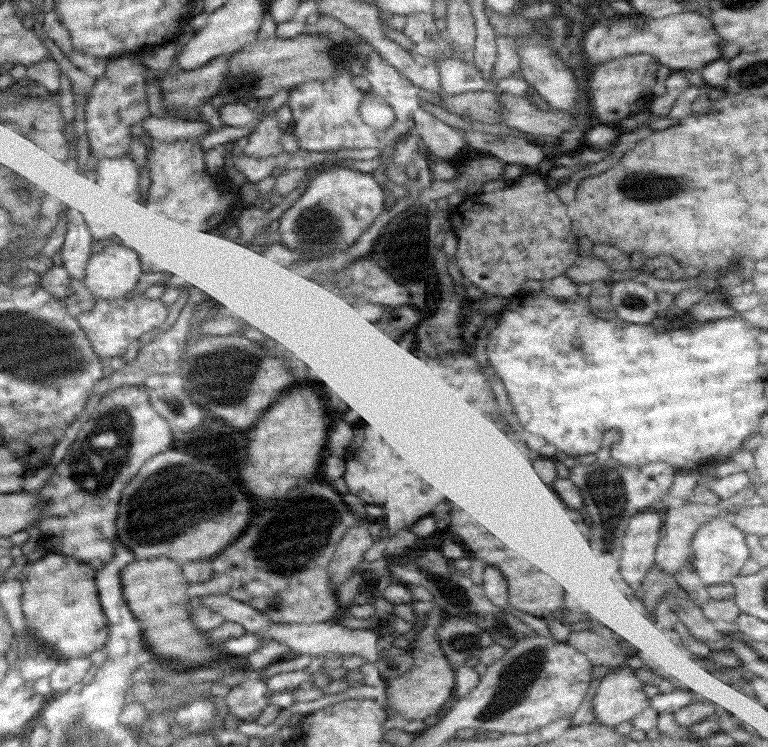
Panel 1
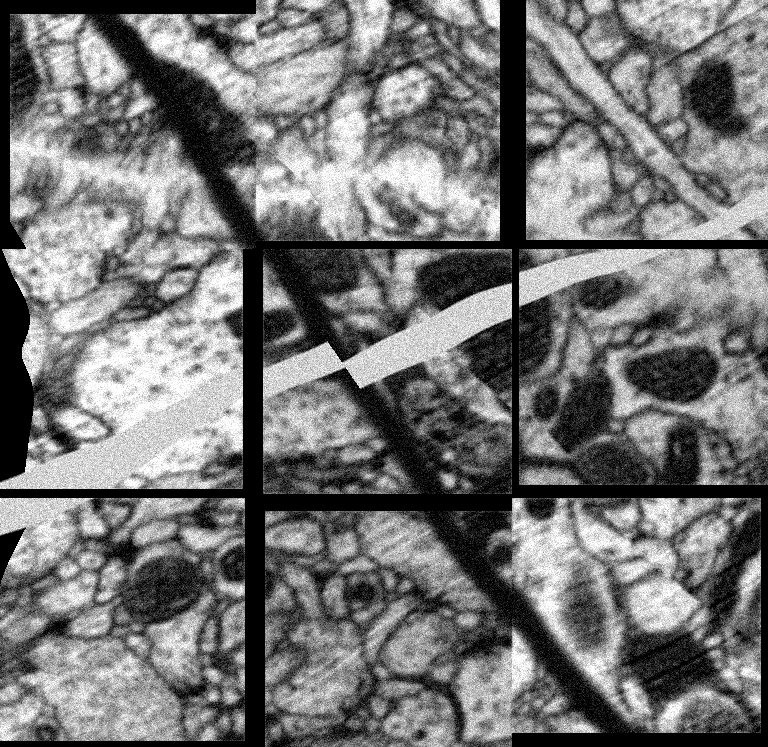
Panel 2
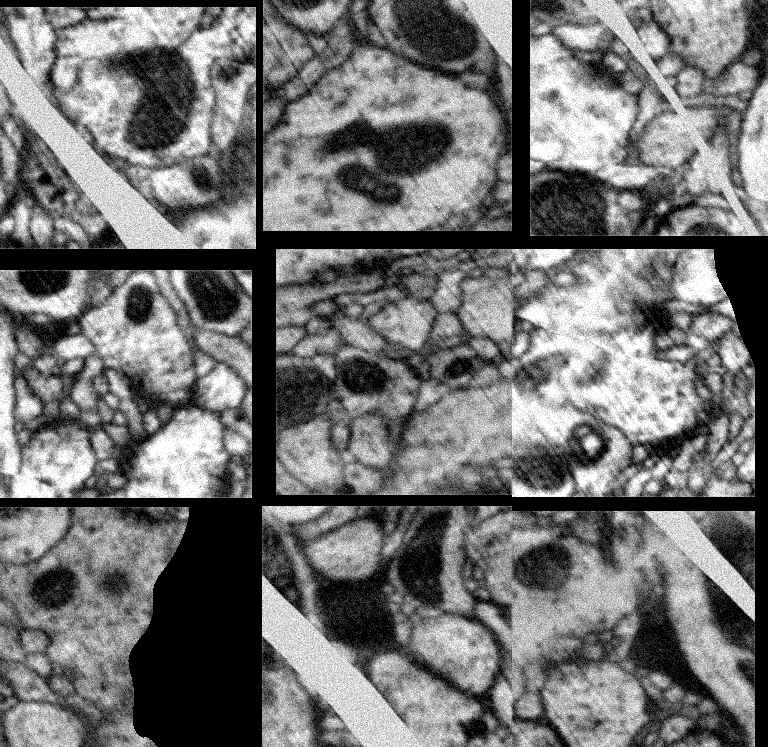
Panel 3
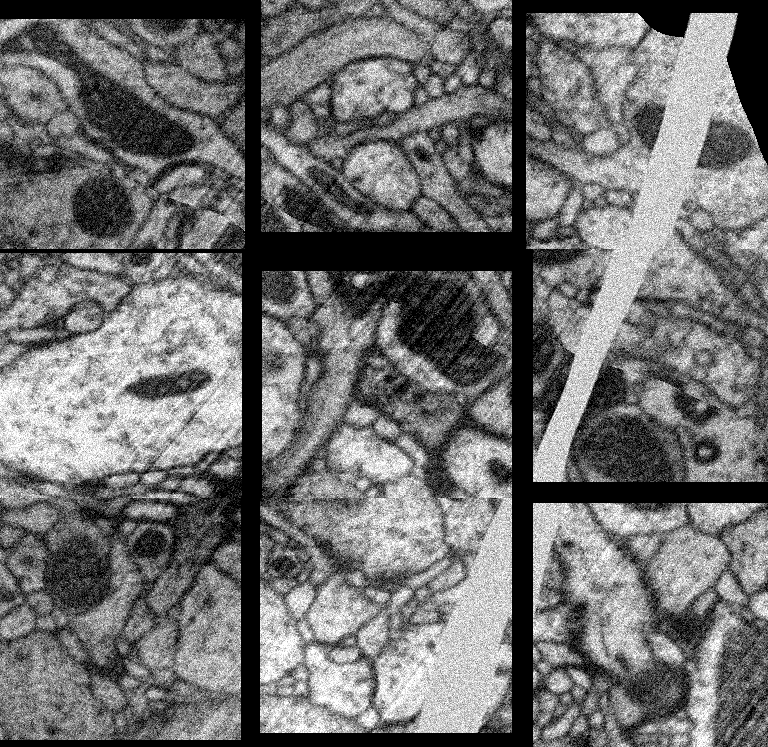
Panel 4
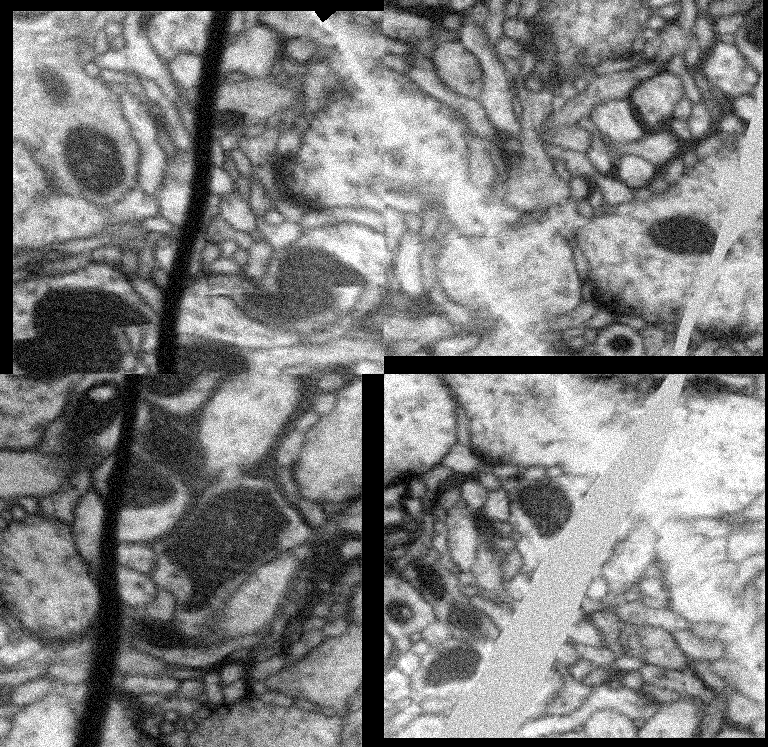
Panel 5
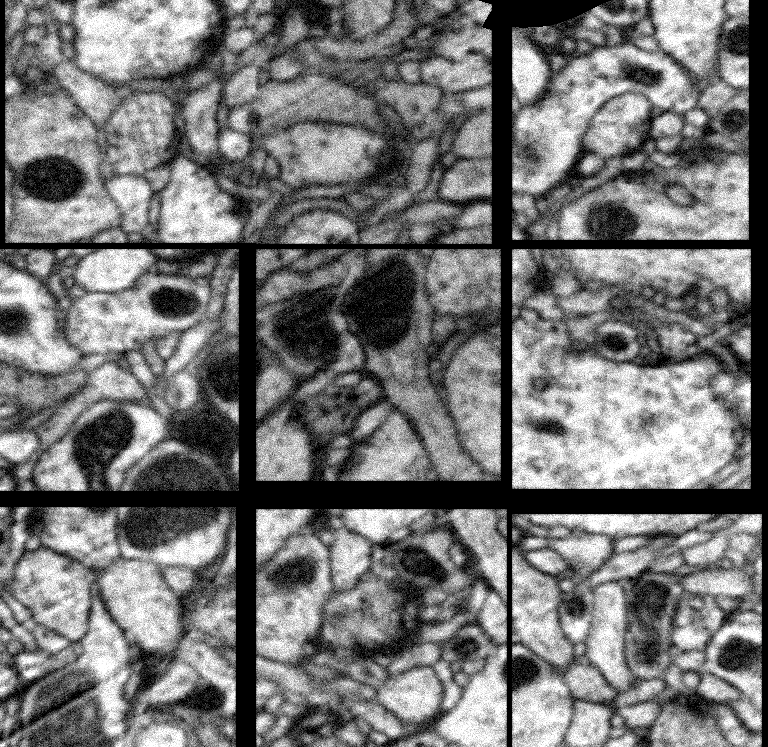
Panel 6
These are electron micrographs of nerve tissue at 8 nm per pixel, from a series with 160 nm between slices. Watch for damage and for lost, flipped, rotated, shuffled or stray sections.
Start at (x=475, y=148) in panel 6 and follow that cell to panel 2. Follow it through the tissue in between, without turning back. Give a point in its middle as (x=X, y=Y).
(x=284, y=44)

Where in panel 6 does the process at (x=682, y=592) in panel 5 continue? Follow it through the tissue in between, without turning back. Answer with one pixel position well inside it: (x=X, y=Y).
(x=691, y=628)

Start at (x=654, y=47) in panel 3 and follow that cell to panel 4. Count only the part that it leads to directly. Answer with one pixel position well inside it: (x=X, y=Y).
(x=202, y=58)

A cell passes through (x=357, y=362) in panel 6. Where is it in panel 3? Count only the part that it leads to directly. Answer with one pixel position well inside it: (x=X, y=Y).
(x=140, y=82)

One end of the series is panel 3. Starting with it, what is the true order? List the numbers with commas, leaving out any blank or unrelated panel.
3, 2, 4, 6, 1, 5

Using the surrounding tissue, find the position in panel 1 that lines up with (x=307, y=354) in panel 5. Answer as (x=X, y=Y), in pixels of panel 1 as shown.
(x=349, y=291)

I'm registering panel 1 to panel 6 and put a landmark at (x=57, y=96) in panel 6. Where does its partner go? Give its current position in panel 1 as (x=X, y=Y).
(x=34, y=86)

